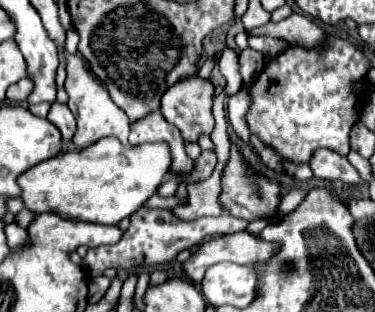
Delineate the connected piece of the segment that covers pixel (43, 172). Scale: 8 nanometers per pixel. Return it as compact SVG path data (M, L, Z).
M103 137L95 145L85 149L75 149L61 153L53 159L47 159L17 177L17 185L21 187L21 199L29 211L35 215L39 213L55 213L69 221L87 221L87 223L101 223L101 225L117 225L121 219L129 217L139 209L151 195L155 195L159 183L169 173L171 153L165 143L151 143L151 145L121 145L115 137Z

